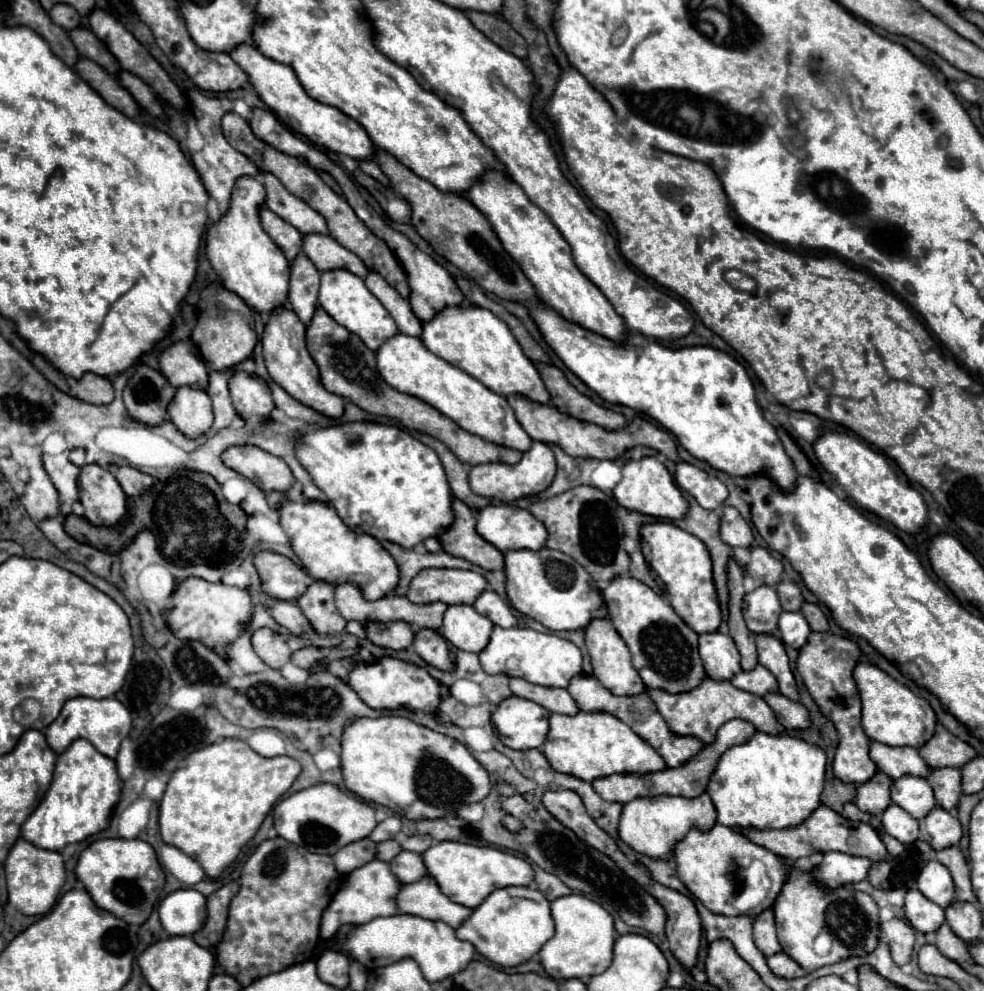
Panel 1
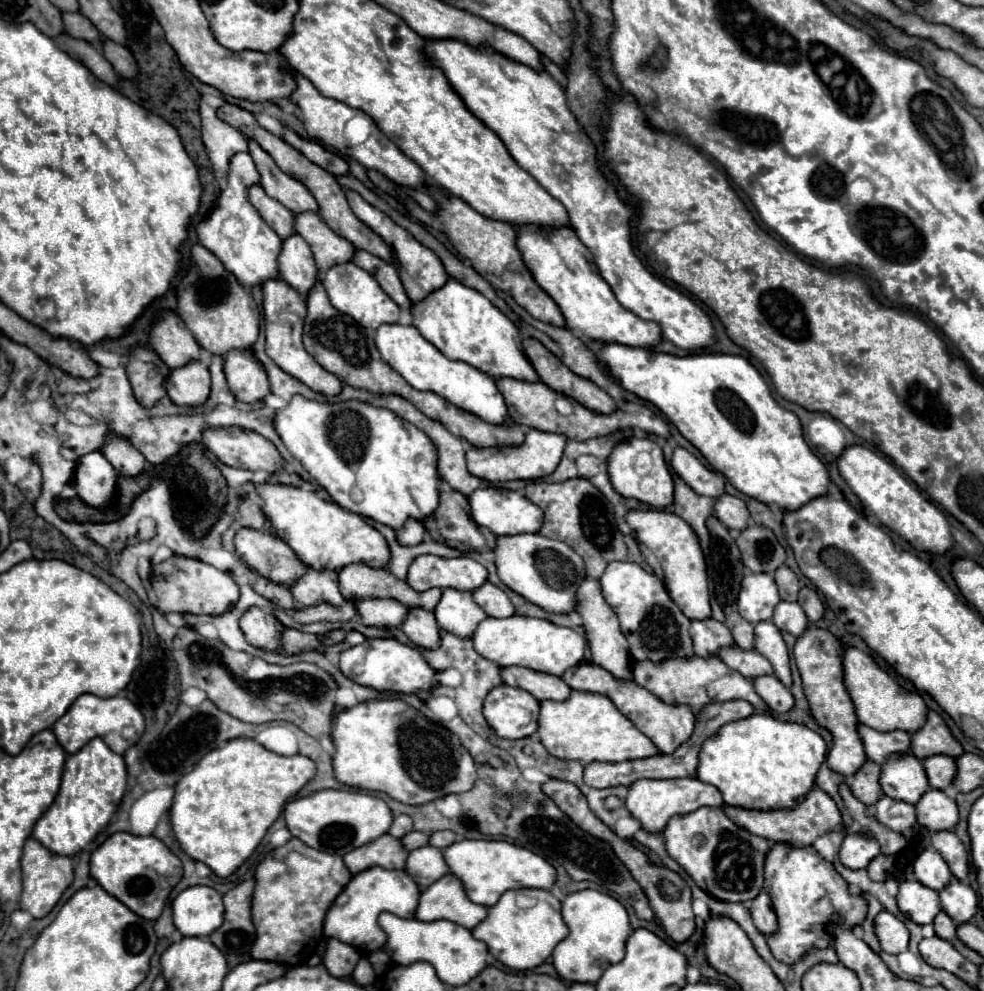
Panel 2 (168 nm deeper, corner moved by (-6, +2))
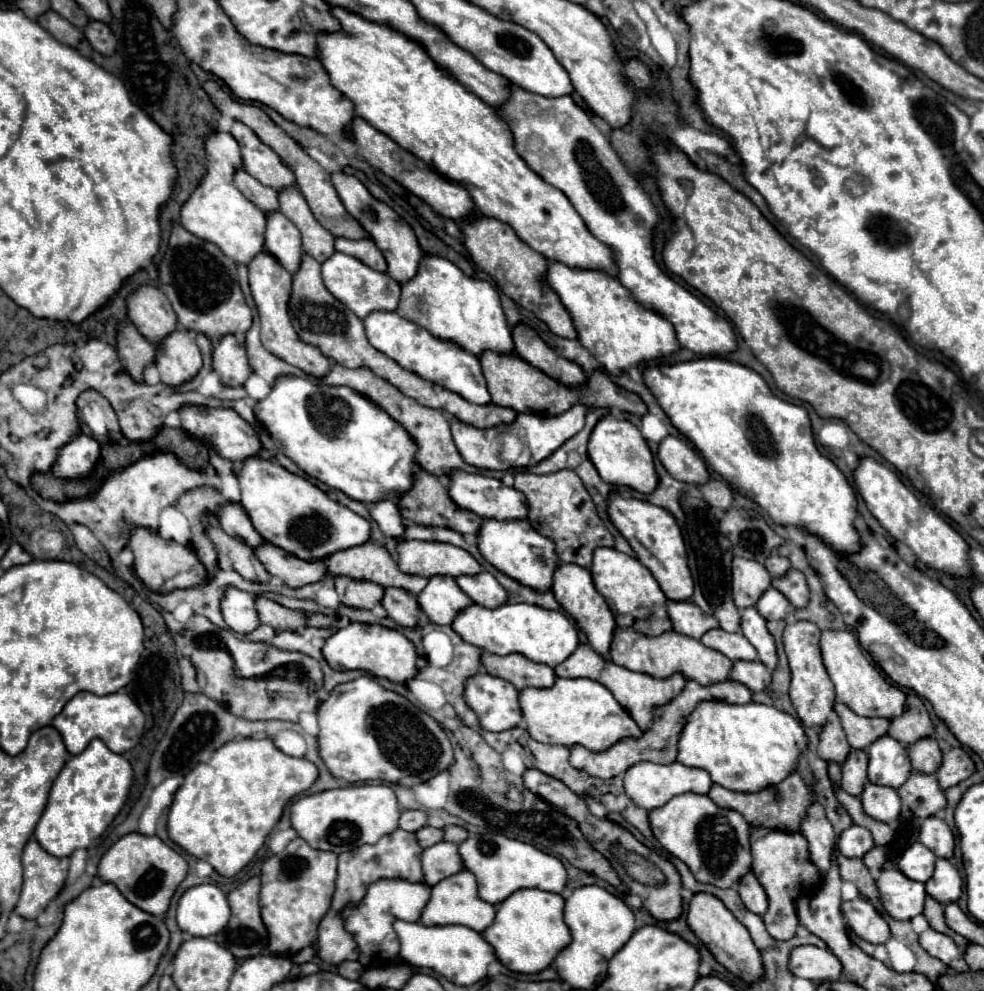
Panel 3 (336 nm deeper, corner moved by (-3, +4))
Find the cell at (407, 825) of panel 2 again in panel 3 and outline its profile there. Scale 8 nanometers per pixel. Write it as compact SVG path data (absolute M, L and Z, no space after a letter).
M404 811L400 817L400 829L404 831L416 831L426 827L428 823L428 813L426 811Z

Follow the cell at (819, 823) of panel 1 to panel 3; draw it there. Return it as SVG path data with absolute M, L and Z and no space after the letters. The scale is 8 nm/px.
M792 771L784 781L776 785L768 785L756 793L740 793L740 791L730 791L724 789L722 785L712 785L708 791L708 797L718 805L718 807L728 807L736 809L752 827L770 827L770 829L790 829L798 831L800 829L800 819L806 815L806 809L810 805L810 791L802 777Z

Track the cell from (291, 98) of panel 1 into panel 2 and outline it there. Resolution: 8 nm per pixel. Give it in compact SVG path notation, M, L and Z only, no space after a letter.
M293 73L293 79L295 79L297 87L289 99L301 111L301 121L311 139L339 151L339 155L343 155L343 157L351 157L351 159L359 161L367 169L377 169L379 173L383 173L385 177L389 177L391 181L395 181L399 185L407 185L407 187L423 187L425 185L423 171L409 157L405 157L391 139L387 139L377 129L373 119L365 112L353 109L341 101L323 97L311 85L311 81L299 73Z

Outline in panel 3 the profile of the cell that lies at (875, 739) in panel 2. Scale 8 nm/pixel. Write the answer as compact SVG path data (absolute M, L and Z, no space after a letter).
M836 701L834 711L842 721L844 733L848 737L848 743L852 749L866 749L870 743L874 743L878 737L888 733L888 719L880 717L860 717L852 709L848 709L844 703Z

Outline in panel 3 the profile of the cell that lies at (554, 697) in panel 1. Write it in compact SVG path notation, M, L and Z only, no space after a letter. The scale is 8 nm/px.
M482 653L480 663L486 667L486 671L494 677L500 677L504 681L510 681L516 689L524 687L552 687L554 685L554 669L544 663L528 661L528 657L520 653L510 655L492 655Z

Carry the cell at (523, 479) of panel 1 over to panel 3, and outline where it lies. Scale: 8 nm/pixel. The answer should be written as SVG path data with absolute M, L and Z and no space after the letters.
M576 403L568 411L560 415L542 415L542 413L518 413L516 421L510 425L496 425L488 429L478 429L474 425L462 423L460 419L450 419L450 431L454 443L464 457L466 463L482 469L518 469L518 467L532 467L554 453L566 439L574 437L584 427L588 407Z

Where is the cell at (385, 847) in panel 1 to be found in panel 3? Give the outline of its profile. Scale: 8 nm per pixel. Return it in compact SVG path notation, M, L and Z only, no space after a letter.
M422 827L420 831L416 831L416 839L420 847L430 847L434 843L440 843L442 837L444 837L444 829L436 829L436 827Z

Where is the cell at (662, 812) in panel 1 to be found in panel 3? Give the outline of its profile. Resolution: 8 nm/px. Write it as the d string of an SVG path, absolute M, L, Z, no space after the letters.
M640 761L624 773L624 789L626 789L628 797L638 807L642 807L646 811L652 811L656 807L666 805L674 795L680 795L680 793L708 793L710 787L712 787L712 779L710 779L706 769L686 767L678 761L668 763L668 765L660 765L660 763L652 763L652 761Z

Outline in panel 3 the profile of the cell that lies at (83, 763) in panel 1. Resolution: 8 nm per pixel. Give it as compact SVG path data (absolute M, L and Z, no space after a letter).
M92 739L84 753L70 757L56 777L46 809L34 831L36 841L54 857L70 857L76 849L86 849L124 807L132 777L132 765L122 755L112 753L104 741Z

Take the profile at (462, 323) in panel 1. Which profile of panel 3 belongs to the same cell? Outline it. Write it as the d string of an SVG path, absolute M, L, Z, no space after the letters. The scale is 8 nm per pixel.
M424 255L416 275L402 285L402 295L396 313L440 339L454 341L456 345L480 355L486 349L496 353L510 353L514 349L512 333L506 323L500 297L490 281L464 275L452 261L436 255Z

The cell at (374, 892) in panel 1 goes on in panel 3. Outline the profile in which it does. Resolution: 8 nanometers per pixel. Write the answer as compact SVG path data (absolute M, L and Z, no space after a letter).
M390 879L390 881L376 881L368 887L366 897L360 901L360 905L348 905L342 911L342 919L346 929L354 935L358 947L360 947L360 963L364 969L370 967L386 967L400 959L400 943L392 929L394 921L418 921L420 913L424 911L424 905L430 897L430 885L426 883L408 883L402 879Z

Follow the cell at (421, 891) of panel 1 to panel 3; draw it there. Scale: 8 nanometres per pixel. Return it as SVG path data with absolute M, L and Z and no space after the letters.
M462 869L460 873L446 877L438 885L432 887L432 897L430 897L428 905L424 907L420 923L424 923L424 925L464 925L464 927L470 927L470 929L476 929L478 933L482 933L488 925L492 925L494 917L496 917L494 905L490 905L478 897L476 877L468 869Z

